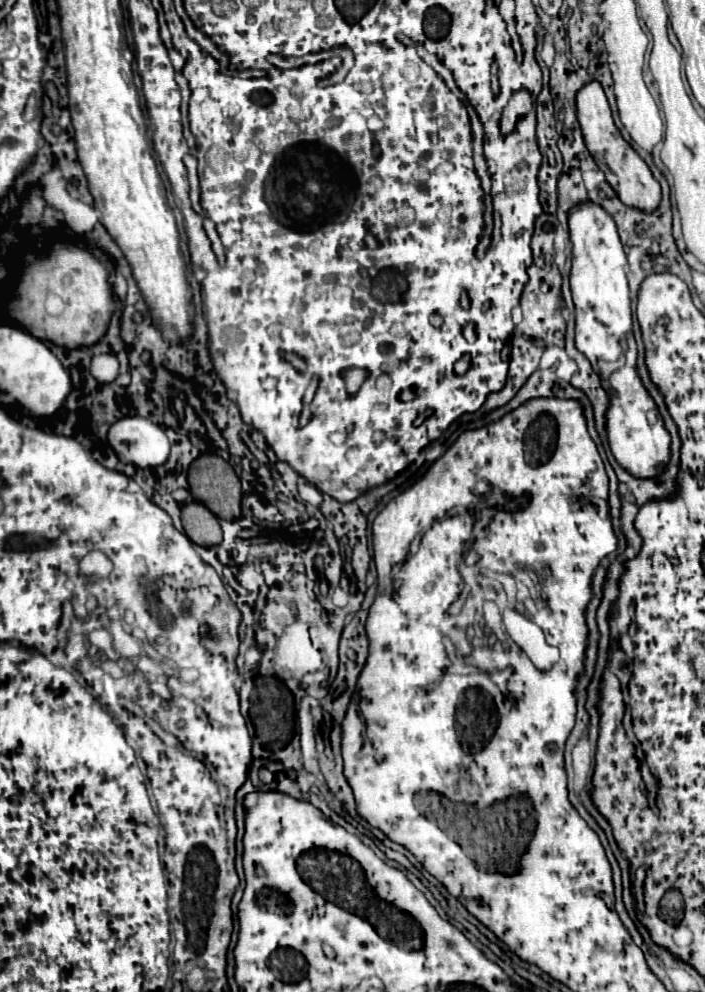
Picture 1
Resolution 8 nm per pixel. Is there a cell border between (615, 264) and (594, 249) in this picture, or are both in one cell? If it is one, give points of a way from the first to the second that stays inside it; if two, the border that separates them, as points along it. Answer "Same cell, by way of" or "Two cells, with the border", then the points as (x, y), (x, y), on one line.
Same cell, by way of (612, 259)

